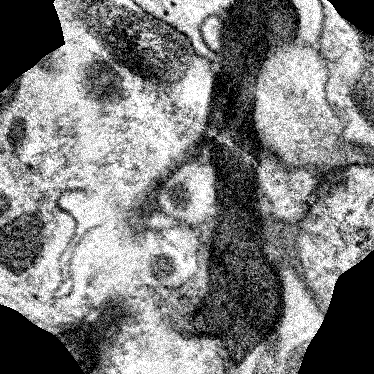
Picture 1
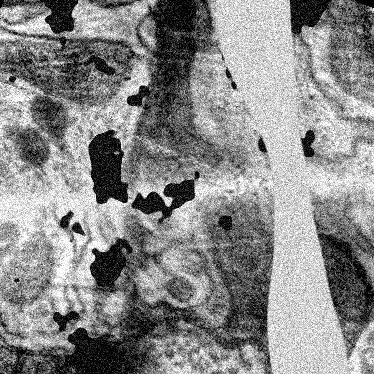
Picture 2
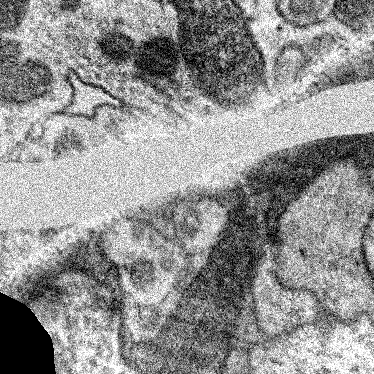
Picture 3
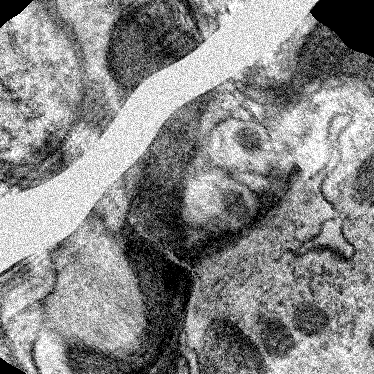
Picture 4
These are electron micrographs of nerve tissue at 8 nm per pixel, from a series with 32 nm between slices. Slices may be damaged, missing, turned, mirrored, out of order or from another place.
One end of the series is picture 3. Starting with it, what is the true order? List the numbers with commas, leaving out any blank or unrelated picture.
3, 2, 1, 4

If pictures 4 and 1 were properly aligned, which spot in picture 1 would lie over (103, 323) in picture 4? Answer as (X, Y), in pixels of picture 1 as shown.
(286, 68)

